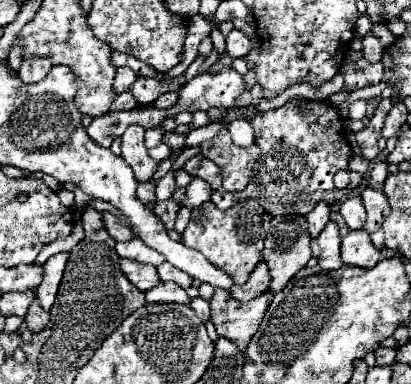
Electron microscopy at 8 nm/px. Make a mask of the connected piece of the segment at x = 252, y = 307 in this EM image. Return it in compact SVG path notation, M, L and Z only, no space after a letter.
M216 289L214 297L210 299L210 319L216 325L220 337L234 341L238 349L244 351L252 335L258 331L260 321L264 319L264 313L270 305L270 299L270 289L248 303L236 301L226 289Z

